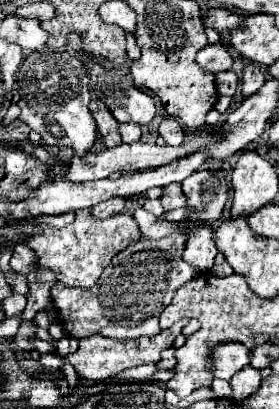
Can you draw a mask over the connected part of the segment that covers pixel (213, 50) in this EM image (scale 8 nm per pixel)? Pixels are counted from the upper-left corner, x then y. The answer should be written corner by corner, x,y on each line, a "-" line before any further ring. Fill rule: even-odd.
216,41
214,45
206,45
202,51
198,51
196,63
210,73
220,73
220,71
228,71
234,59
230,55
230,49
222,41

